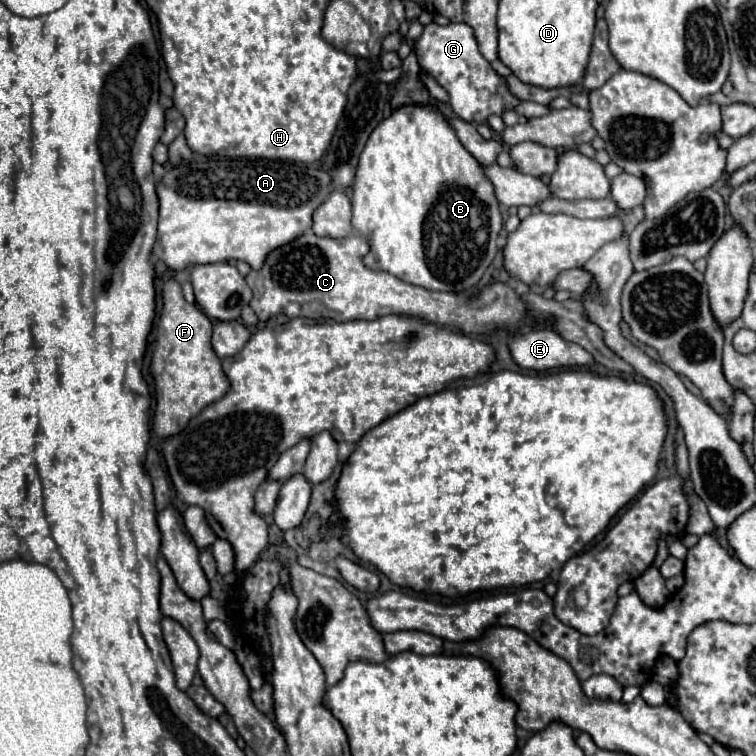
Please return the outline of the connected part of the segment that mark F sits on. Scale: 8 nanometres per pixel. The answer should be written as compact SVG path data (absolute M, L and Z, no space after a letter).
M168 280L162 290L162 312L156 326L156 344L150 362L150 374L156 388L154 432L160 438L172 436L186 428L190 418L200 414L202 408L220 400L228 390L228 378L222 372L220 358L214 354L210 336L212 322L198 310L196 304L188 304L182 296L182 286L176 280Z

